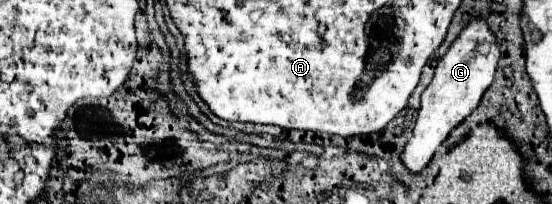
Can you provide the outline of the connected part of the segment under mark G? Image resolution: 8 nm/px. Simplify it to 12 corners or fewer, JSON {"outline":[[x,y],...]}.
{"outline":[[483,16],[421,94],[401,160],[421,172],[491,86],[501,44]]}

